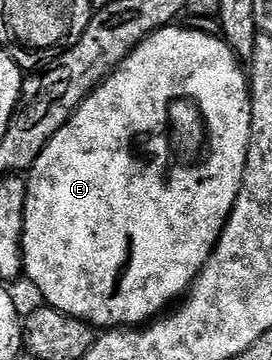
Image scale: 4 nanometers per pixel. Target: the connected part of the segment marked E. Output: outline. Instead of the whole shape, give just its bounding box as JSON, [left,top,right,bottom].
[24,24,252,328]

